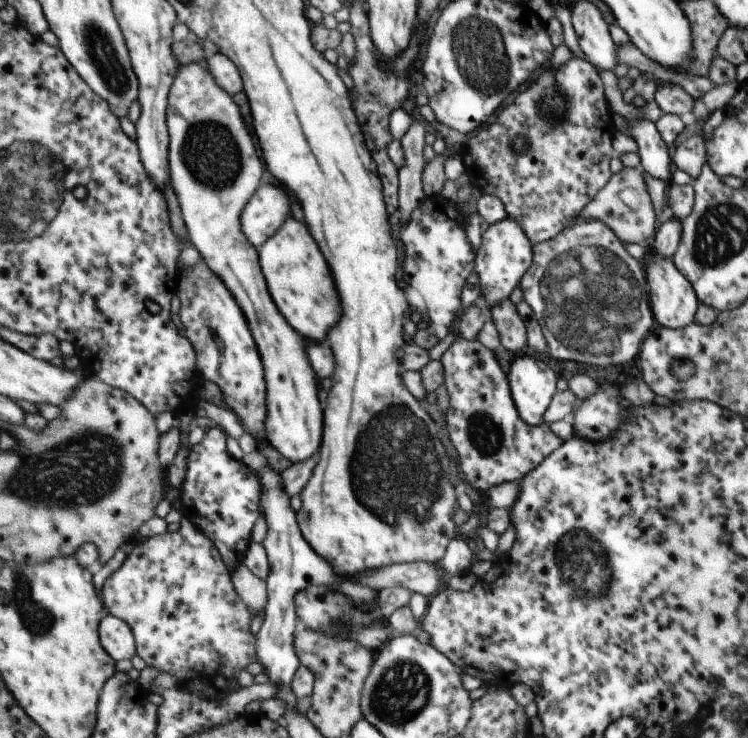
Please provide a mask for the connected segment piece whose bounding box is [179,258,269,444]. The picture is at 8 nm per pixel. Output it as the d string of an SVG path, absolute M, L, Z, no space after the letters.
M203 258L197 266L185 268L179 282L179 300L179 316L185 324L185 336L193 342L199 354L199 370L203 378L219 386L225 404L229 406L229 410L237 412L247 434L269 444L267 370L247 312L241 308L237 296L231 292L227 282L223 282L223 278L213 272Z

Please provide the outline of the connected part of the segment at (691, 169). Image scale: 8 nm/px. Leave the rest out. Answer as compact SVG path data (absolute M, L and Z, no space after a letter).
M701 134L691 136L679 146L671 148L671 162L677 166L677 170L689 174L693 180L699 178L703 172L703 166L707 164L707 152L705 152L705 142Z

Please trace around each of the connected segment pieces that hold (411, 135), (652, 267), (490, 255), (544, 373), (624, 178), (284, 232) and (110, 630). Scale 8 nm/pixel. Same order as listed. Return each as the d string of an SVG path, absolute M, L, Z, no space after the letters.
M415 104L411 108L411 114L415 116L415 122L399 140L405 152L405 162L399 168L399 224L405 224L409 216L413 214L413 210L425 198L425 192L423 192L423 170L425 170L423 146L425 142L423 138L425 138L425 132L429 132L429 128L415 114Z
M647 250L643 256L643 266L647 268L647 284L651 286L651 310L655 312L655 320L661 328L685 328L687 324L693 324L693 314L697 306L697 294L693 284L679 272L679 268L675 266L673 258L663 258L657 256L655 252Z
M503 220L491 224L483 236L481 236L481 246L475 256L475 272L479 276L481 284L481 296L485 296L489 308L495 308L501 304L501 300L507 300L513 288L519 286L523 274L531 268L533 262L533 246L529 238L525 236L523 228L515 220Z
M515 356L509 366L511 380L511 398L517 406L519 416L531 424L539 426L543 422L543 414L551 404L555 390L555 374L549 366L533 356Z
M623 168L623 170L619 170L607 182L607 186L585 206L583 214L579 214L573 222L585 220L585 218L603 222L615 234L619 234L619 238L623 238L623 242L641 244L641 246L649 246L651 244L651 238L655 236L657 226L659 226L659 222L655 220L655 214L653 214L653 206L651 206L649 194L645 190L643 174L637 168Z
M289 218L279 234L273 236L259 250L259 256L265 278L269 282L269 290L283 316L291 322L291 326L295 326L295 330L299 330L299 334L303 334L303 338L325 340L327 330L335 326L341 316L341 306L339 296L333 288L331 272L307 228L297 220Z
M107 614L101 624L101 638L103 646L107 646L107 652L115 660L131 660L135 654L139 654L135 630L123 618Z

